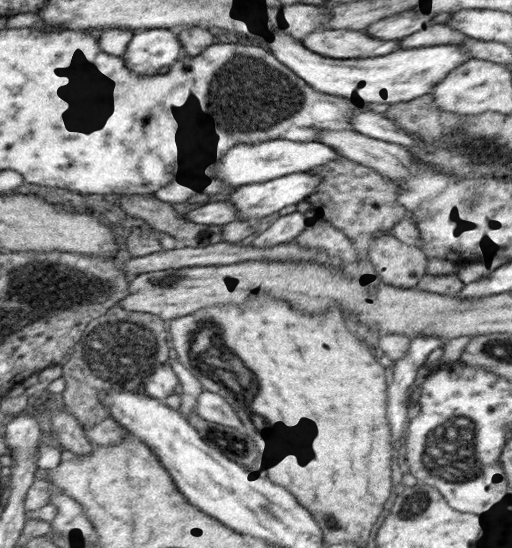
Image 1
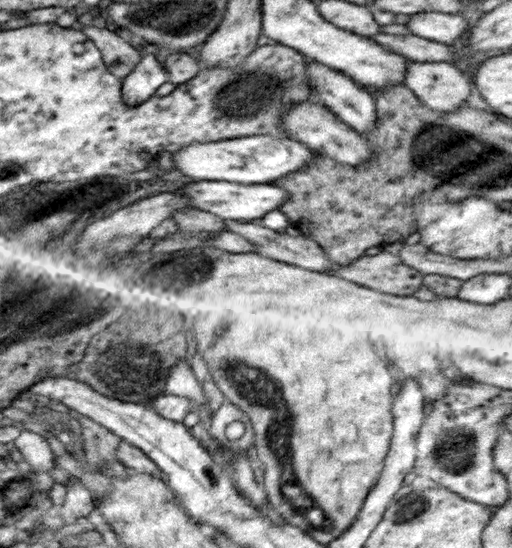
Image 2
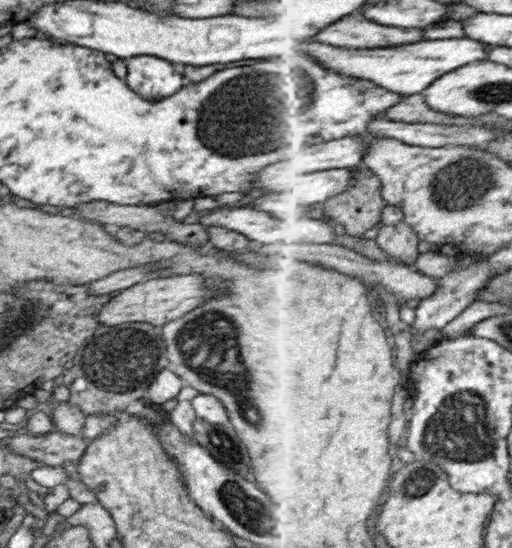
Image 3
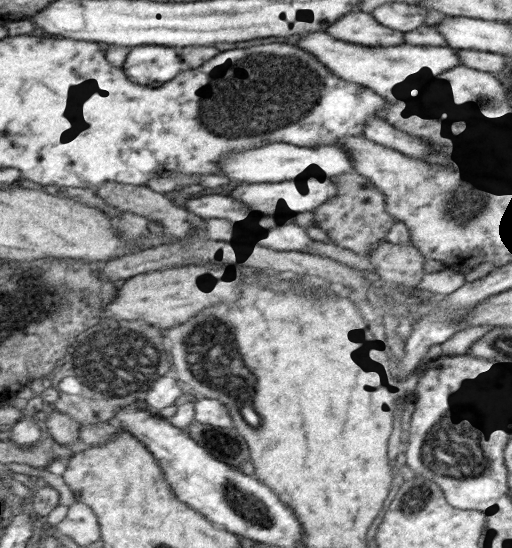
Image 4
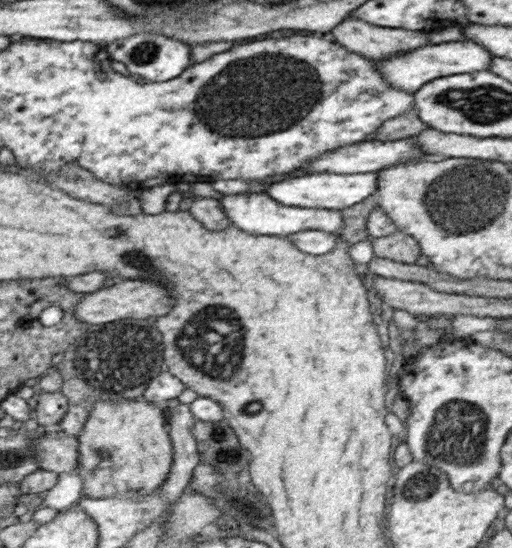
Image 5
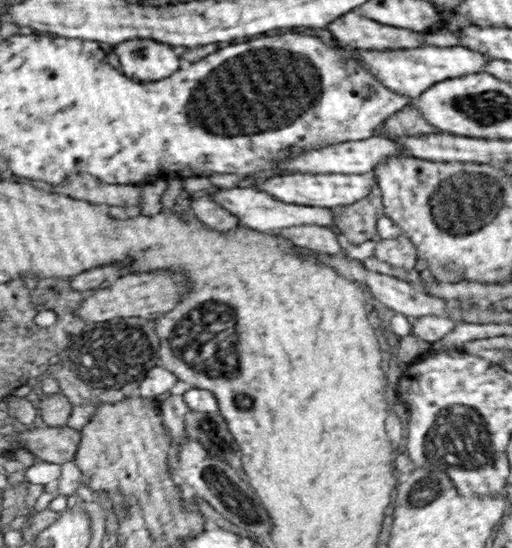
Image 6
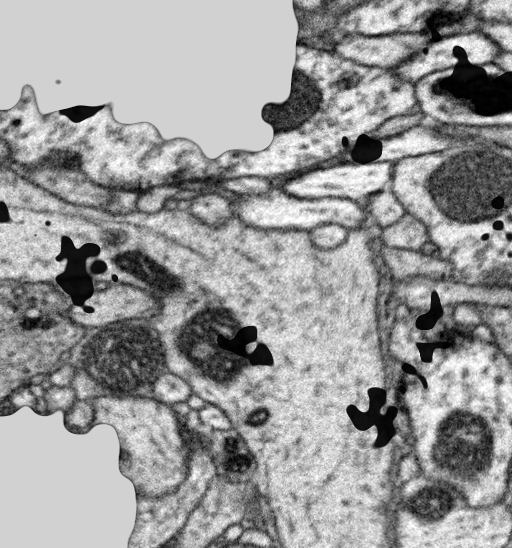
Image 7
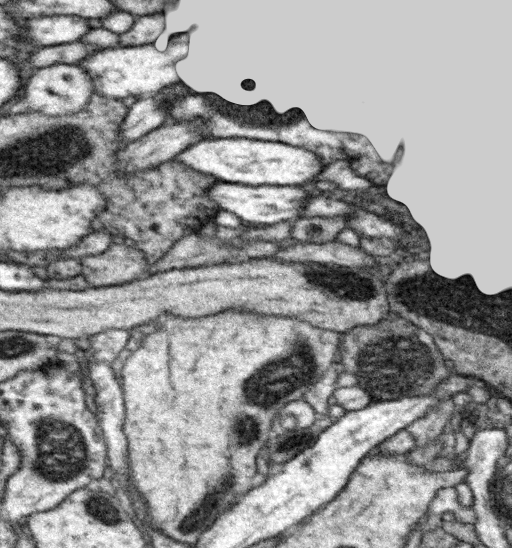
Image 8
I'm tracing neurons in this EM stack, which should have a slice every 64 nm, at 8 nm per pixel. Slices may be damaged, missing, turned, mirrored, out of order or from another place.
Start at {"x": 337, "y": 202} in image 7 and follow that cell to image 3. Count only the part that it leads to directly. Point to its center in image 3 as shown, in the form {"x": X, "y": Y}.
{"x": 258, "y": 225}

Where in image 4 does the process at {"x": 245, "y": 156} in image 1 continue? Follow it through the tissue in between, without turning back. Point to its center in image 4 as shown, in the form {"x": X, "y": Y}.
{"x": 278, "y": 162}

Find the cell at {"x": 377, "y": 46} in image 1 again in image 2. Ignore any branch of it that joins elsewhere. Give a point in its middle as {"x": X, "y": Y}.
{"x": 359, "y": 20}

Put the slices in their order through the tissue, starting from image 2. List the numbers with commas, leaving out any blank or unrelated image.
2, 8, 1, 4, 3, 6, 5, 7

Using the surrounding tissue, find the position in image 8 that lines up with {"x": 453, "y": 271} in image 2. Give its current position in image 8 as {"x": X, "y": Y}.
{"x": 47, "y": 260}

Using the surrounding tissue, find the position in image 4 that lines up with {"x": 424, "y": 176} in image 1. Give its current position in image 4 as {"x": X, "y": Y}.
{"x": 419, "y": 182}

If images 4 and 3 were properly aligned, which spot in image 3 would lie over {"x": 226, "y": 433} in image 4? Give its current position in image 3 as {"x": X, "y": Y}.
{"x": 227, "y": 434}

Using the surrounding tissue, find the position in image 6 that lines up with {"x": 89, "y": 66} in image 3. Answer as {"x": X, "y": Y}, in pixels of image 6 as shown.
{"x": 82, "y": 56}

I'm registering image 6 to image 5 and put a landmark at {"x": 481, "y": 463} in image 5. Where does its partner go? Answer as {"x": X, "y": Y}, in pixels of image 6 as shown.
{"x": 487, "y": 462}

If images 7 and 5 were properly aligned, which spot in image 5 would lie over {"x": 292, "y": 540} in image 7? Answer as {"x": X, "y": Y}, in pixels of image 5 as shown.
{"x": 293, "y": 534}

